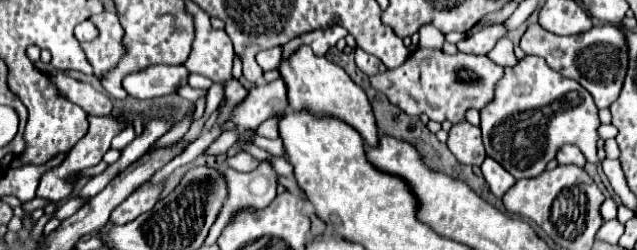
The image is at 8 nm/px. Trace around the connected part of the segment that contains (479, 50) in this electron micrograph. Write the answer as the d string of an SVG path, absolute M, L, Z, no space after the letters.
M497 22L493 26L487 26L483 30L479 30L477 34L469 34L465 40L457 42L459 52L467 52L467 54L487 54L499 38L503 38L507 34L507 28L503 22Z

